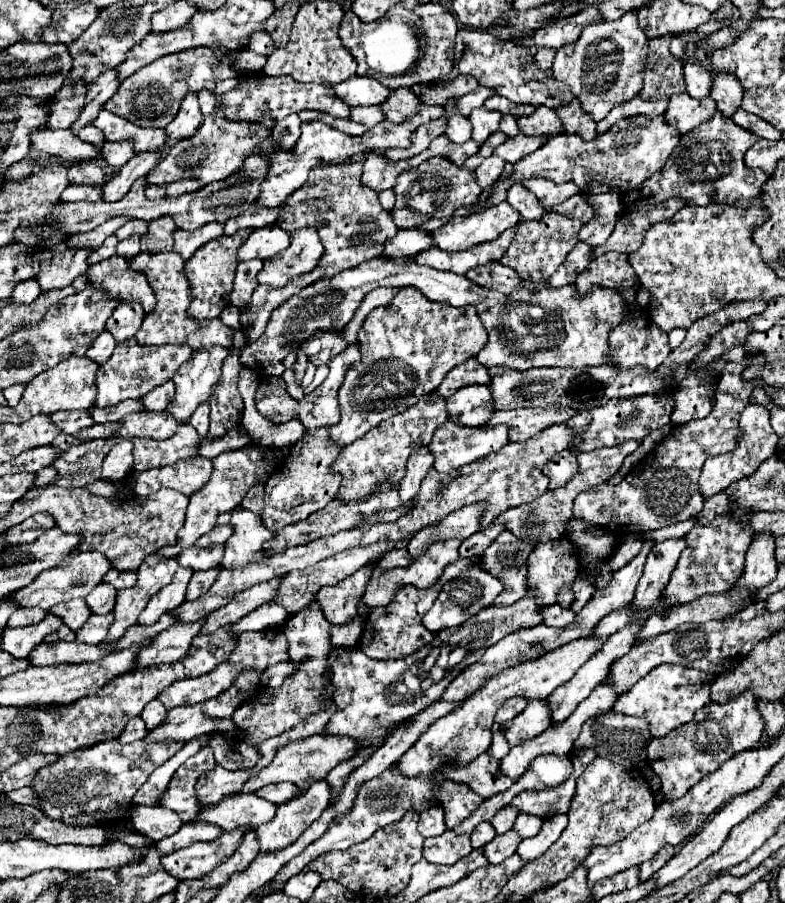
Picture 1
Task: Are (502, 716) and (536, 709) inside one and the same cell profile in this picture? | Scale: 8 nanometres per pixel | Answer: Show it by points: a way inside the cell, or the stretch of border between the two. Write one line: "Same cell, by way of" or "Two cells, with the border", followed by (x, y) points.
Two cells, with the border (502, 725), (519, 716), (527, 707), (528, 699)

